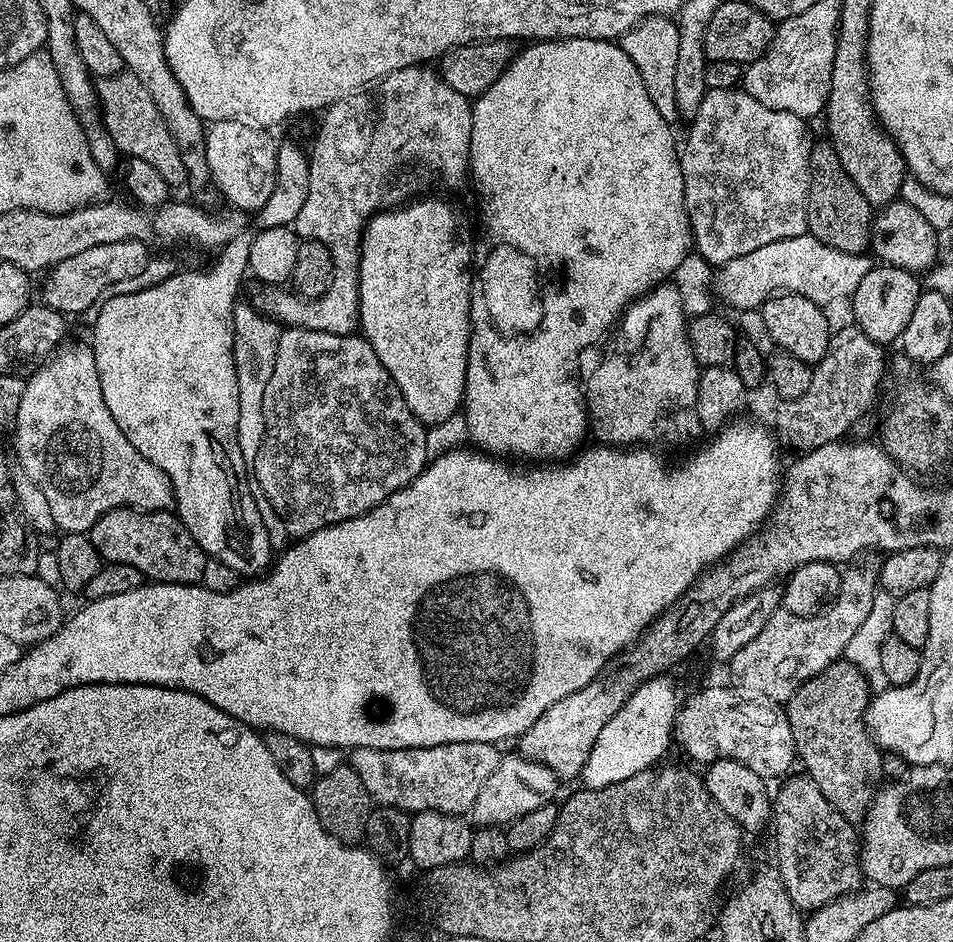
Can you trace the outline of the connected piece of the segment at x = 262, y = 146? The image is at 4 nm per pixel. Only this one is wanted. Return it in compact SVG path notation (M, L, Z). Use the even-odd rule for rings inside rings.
M218 120L207 129L204 153L214 184L229 200L233 209L245 214L255 214L266 205L274 190L278 170L277 141L272 141L267 131L242 120Z

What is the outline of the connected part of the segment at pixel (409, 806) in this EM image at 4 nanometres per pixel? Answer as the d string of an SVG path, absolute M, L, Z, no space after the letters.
M450 742L429 748L407 748L406 750L378 750L357 748L351 753L350 765L362 778L373 805L381 808L398 808L402 812L445 812L455 816L471 813L475 799L481 793L486 780L498 770L502 752L495 744L486 742Z

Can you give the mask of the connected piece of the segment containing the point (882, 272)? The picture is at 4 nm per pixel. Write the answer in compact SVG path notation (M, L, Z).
M876 266L868 273L861 275L856 281L856 287L851 289L852 316L857 328L867 334L872 341L881 346L899 341L900 335L906 330L910 317L914 314L914 305L922 291L917 273L908 272L904 268L891 266Z

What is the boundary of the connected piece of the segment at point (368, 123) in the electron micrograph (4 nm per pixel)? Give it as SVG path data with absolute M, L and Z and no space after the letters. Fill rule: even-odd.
M415 64L385 76L371 90L344 96L323 109L324 121L316 132L316 141L308 156L309 193L294 228L303 239L321 240L330 250L330 258L334 262L332 281L326 294L316 300L305 300L295 291L280 286L261 287L261 292L254 299L255 307L265 316L271 316L289 328L353 335L360 326L360 238L364 234L364 225L377 212L397 207L427 193L424 191L431 184L440 183L444 188L456 188L463 180L469 179L472 105L473 101L445 82L435 67Z

